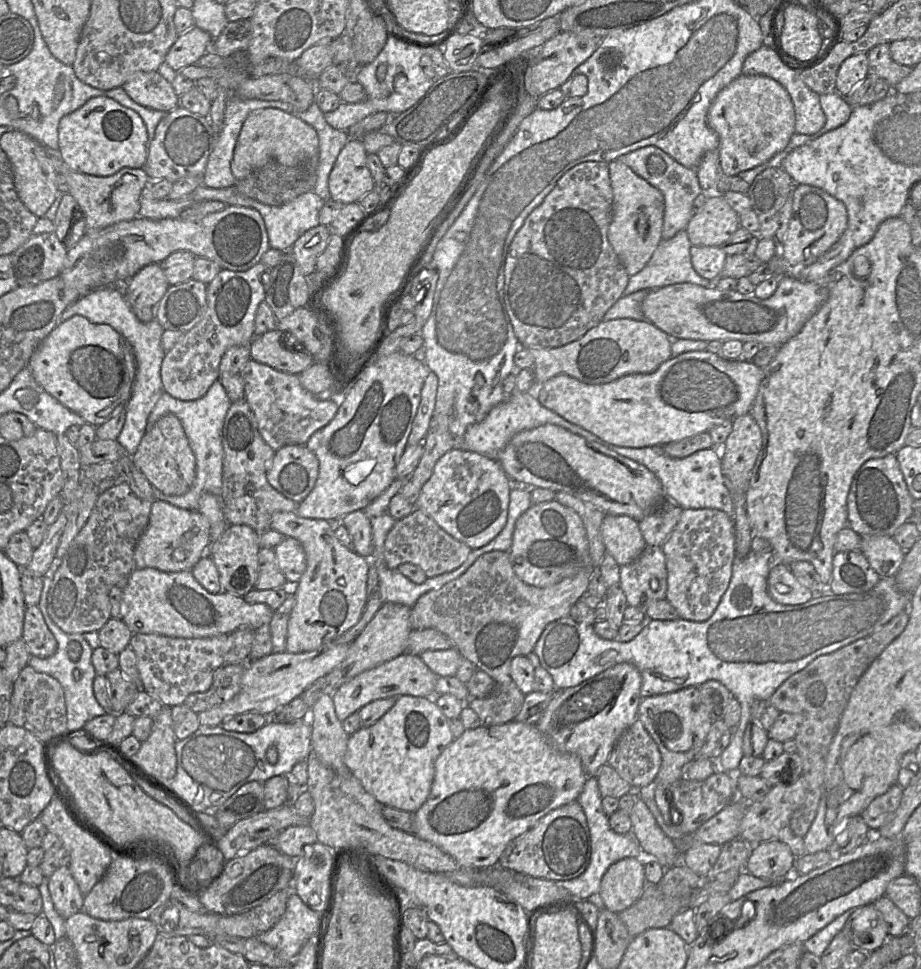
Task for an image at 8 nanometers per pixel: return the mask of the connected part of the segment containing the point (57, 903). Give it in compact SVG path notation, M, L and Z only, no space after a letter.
M68 866L58 868L46 881L54 907L63 919L83 910L84 895Z

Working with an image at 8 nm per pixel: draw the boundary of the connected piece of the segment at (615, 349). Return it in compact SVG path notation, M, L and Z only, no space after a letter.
M629 318L603 320L588 330L581 338L560 347L523 347L520 345L520 348L527 348L534 356L533 371L535 381L529 391L527 391L533 397L546 381L557 375L568 375L588 384L603 384L628 374L652 373L662 363L672 357L671 341L664 331L647 320Z

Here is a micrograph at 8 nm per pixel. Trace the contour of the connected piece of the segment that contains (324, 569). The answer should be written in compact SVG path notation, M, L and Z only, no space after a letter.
M276 512L270 528L296 539L306 555L306 569L292 587L295 604L287 624L285 651L304 653L334 642L360 619L367 596L370 559L344 547L336 538L330 521L303 518L295 512Z

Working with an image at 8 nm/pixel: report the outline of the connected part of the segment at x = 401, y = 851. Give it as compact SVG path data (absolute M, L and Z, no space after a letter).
M314 753L306 759L308 779L305 790L313 799L314 811L308 819L317 841L331 848L360 849L372 856L402 861L418 870L450 873L461 869L456 860L431 842L392 828L383 818L382 805L351 775L340 775L324 765Z

